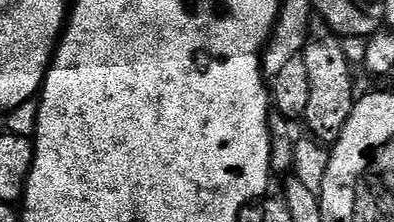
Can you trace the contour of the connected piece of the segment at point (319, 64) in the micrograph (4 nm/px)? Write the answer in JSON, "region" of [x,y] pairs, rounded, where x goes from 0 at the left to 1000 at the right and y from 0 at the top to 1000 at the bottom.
{"region":[[[792,77],[784,162],[774,180],[766,234],[774,311],[784,324],[784,486],[774,486],[766,545],[779,550],[787,617],[817,649],[845,649],[865,613],[886,523],[896,505],[906,455],[901,423],[901,351],[896,302],[886,270],[876,270],[871,171],[835,126],[822,81]]]}

